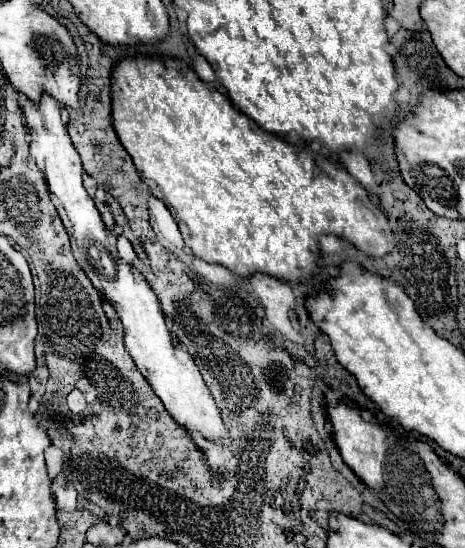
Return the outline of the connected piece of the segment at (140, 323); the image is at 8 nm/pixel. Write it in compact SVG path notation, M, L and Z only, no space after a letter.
M42 96L40 104L22 102L22 110L26 116L26 126L32 136L30 142L30 156L36 160L36 166L42 170L44 180L48 184L52 202L62 218L62 224L72 242L72 254L76 262L82 266L94 288L102 288L106 300L116 308L122 326L124 326L124 344L130 352L132 360L136 362L142 376L148 380L156 396L162 400L170 416L188 432L198 432L206 440L228 446L232 444L230 430L222 422L222 414L214 404L214 398L208 386L194 364L194 358L186 352L186 348L172 338L164 322L164 314L160 308L158 298L154 296L148 282L142 274L118 258L116 252L116 238L106 230L100 212L94 200L82 186L82 164L76 148L70 142L70 136L60 120L60 104L54 102L50 96Z

